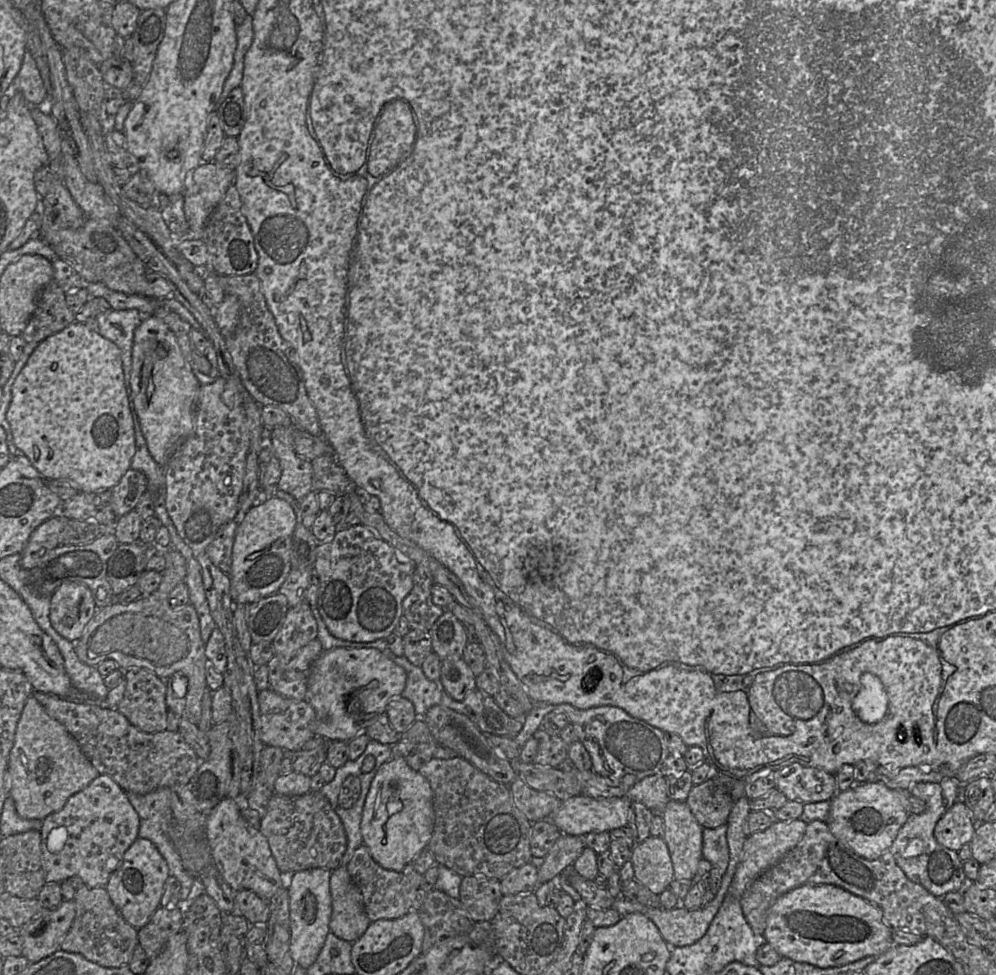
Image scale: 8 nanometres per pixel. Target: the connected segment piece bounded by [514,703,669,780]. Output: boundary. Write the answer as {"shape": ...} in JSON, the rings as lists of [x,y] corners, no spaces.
{"shape":[[[535,703],[524,715],[523,728],[514,738],[519,747],[522,748],[527,740],[533,737],[540,728],[544,716],[551,711],[568,716],[578,741],[584,745],[591,757],[593,771],[601,776],[621,780],[624,775],[633,774],[641,780],[647,776],[660,774],[662,763],[669,755],[665,733],[662,730],[630,716],[622,708],[610,705],[577,709],[568,703],[558,705]]]}

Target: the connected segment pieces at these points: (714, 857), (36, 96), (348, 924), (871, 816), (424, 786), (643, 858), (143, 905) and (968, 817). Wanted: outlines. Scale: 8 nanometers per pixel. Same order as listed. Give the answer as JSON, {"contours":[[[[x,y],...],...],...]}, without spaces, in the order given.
{"contours":[[[[726,824],[716,828],[703,828],[703,858],[719,869],[723,875],[729,863],[729,847],[726,838]]],[[[27,49],[12,90],[21,92],[28,103],[34,105],[39,105],[48,96],[35,59]]],[[[346,866],[332,870],[330,876],[332,914],[330,931],[340,939],[353,943],[367,930],[371,921],[366,914],[363,897]]],[[[878,781],[856,782],[845,791],[837,791],[826,821],[829,830],[857,855],[867,860],[879,858],[891,847],[909,817],[901,802],[902,791],[908,790],[891,789]]],[[[392,757],[377,770],[364,803],[360,824],[363,843],[376,863],[393,871],[402,871],[407,864],[425,848],[432,836],[435,811],[433,792],[429,781],[419,772],[413,770],[403,757]]],[[[649,836],[632,849],[630,861],[634,879],[659,895],[668,889],[674,880],[671,856],[666,842],[661,837]]],[[[138,837],[124,853],[120,867],[111,873],[106,890],[125,921],[140,930],[161,907],[164,884],[169,875],[168,864],[155,844]]],[[[961,800],[955,802],[937,821],[934,828],[934,836],[942,846],[958,852],[964,844],[971,842],[976,822],[974,821],[969,808]]]]}

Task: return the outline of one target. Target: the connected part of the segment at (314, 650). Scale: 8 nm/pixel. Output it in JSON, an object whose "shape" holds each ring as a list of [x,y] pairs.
{"shape":[[[315,638],[292,657],[275,654],[267,664],[269,688],[283,697],[305,700],[311,667],[323,652]]]}

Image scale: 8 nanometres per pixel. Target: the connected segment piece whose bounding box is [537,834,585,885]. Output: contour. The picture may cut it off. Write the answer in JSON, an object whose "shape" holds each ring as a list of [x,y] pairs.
{"shape":[[[561,834],[538,867],[537,885],[559,876],[567,867],[573,866],[585,848],[585,835]]]}

